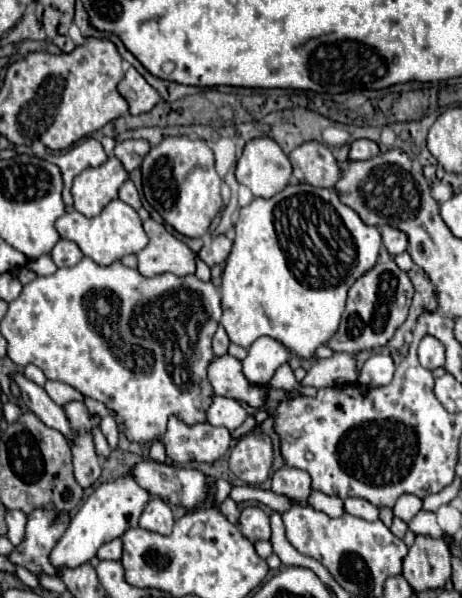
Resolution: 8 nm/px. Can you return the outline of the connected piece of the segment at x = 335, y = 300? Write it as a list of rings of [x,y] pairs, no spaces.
[[[289,184],[273,198],[255,198],[251,204],[239,208],[235,220],[235,242],[221,284],[221,326],[227,330],[229,340],[243,348],[249,348],[259,336],[269,336],[285,344],[289,352],[309,360],[313,358],[313,350],[337,332],[351,284],[375,266],[379,250],[379,230],[365,226],[357,212],[337,198],[335,190]]]

